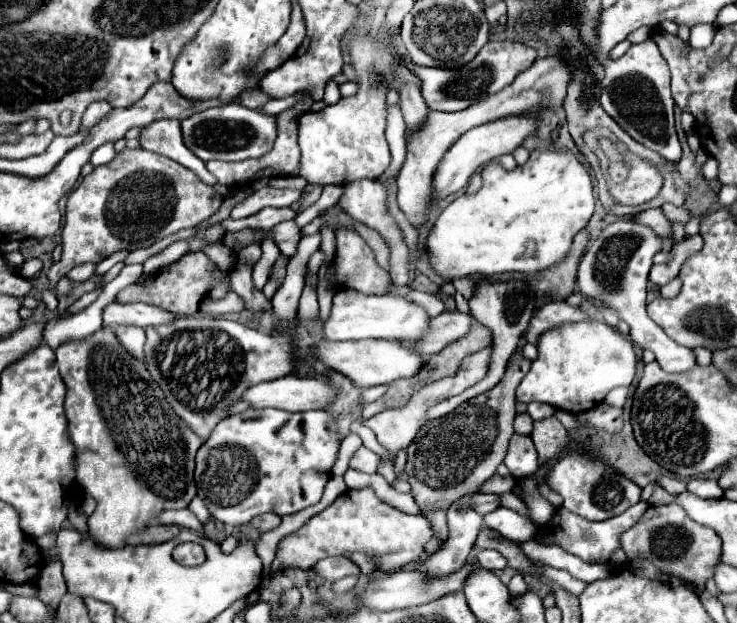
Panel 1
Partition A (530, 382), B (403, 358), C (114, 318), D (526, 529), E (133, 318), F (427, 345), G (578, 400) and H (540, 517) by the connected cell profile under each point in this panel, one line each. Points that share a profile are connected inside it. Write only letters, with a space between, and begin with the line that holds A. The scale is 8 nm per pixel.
A G
B
C E
D
F
H

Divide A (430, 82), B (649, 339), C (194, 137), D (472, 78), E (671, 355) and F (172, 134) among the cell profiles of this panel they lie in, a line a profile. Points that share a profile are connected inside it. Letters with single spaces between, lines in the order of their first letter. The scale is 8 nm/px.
A D
B E
C
F

